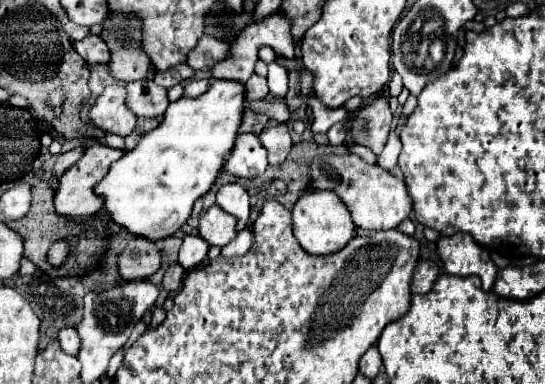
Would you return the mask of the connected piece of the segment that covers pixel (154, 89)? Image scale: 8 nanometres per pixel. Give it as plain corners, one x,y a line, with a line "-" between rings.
134,81
126,83
126,105
136,113
136,117
156,117
162,119
164,109
170,105
166,89
154,81

